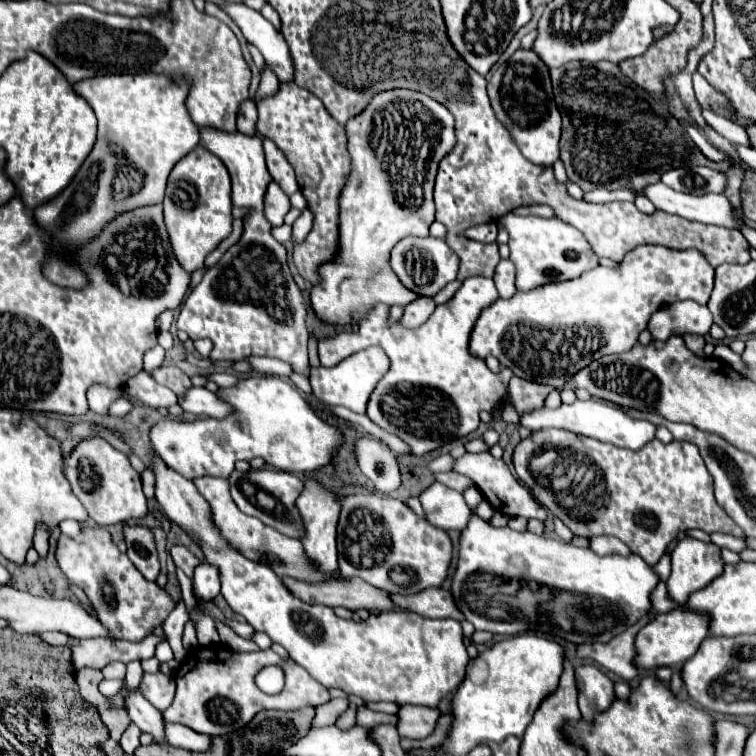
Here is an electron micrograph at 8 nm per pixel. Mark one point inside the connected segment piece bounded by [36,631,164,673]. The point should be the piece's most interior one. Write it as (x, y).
(91, 653)

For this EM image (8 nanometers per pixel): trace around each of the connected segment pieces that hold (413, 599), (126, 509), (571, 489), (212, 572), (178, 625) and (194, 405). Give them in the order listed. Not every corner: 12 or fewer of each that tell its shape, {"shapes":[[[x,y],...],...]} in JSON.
{"shapes":[[[442,587],[392,595],[400,609],[422,617],[464,619]],[[106,439],[64,455],[64,477],[102,527],[148,513],[140,473]],[[564,431],[516,475],[576,537],[652,567],[686,529],[744,531],[696,445],[620,449]],[[212,565],[194,569],[196,601],[212,601],[220,593],[220,579]],[[178,601],[168,615],[164,631],[174,651],[182,663],[188,651],[182,647],[182,629],[188,621],[186,607]],[[192,387],[178,405],[194,415],[224,419],[232,405],[204,387]]]}

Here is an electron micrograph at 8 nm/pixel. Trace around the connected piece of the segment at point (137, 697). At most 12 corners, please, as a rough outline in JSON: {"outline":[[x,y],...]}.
{"outline":[[138,689],[126,709],[142,733],[168,745],[162,713]]}

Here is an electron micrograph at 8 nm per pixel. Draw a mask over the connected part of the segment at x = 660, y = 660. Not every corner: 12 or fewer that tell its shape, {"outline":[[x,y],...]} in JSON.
{"outline":[[658,613],[636,635],[640,671],[682,665],[708,635],[704,613]]}

